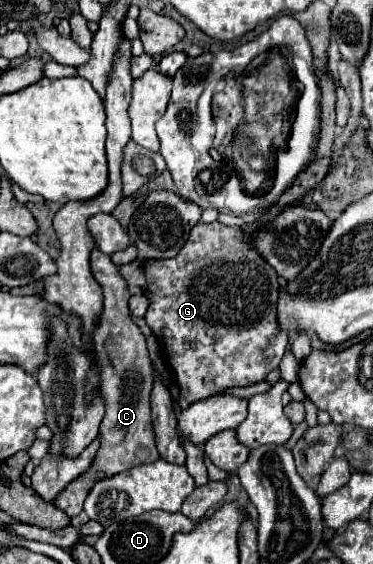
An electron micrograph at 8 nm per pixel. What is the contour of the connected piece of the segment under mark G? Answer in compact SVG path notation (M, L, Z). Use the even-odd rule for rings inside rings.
M324 70L322 82L320 82L320 132L316 142L316 154L310 160L310 164L296 176L292 186L280 196L280 200L270 208L270 212L264 216L262 222L248 224L244 228L230 228L220 222L212 224L196 224L188 236L188 242L184 248L168 260L150 260L144 266L146 272L146 296L150 300L150 308L146 312L146 322L156 334L162 352L168 360L168 366L174 370L178 386L180 386L180 408L186 408L186 404L194 404L194 400L206 400L214 394L220 394L226 388L232 386L250 386L256 382L262 382L268 372L278 368L286 346L288 346L288 334L278 330L276 320L276 302L278 302L278 274L274 268L258 256L258 252L248 244L248 236L252 230L258 230L266 222L270 222L274 216L278 216L288 204L300 202L300 198L306 194L306 190L314 188L324 180L326 170L330 170L332 164L332 144L336 138L336 114L334 114L334 84L330 84L330 76L334 76L330 70Z

